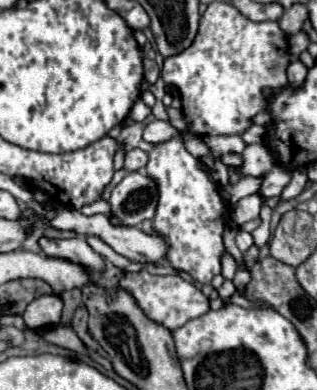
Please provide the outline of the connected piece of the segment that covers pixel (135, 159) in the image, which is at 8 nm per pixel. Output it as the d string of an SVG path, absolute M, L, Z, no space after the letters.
M131 149L127 155L125 155L125 165L123 169L125 171L139 171L147 165L147 153L143 153L141 149Z

